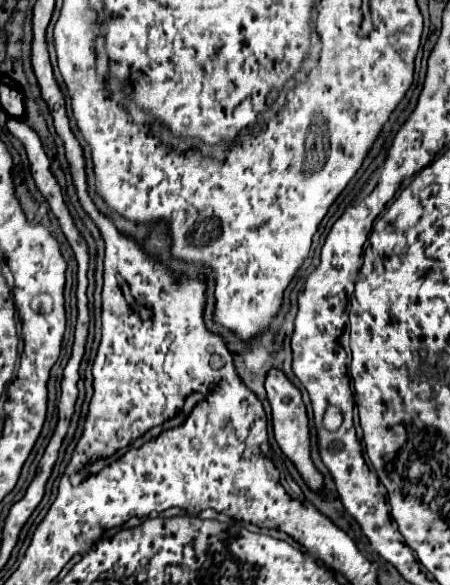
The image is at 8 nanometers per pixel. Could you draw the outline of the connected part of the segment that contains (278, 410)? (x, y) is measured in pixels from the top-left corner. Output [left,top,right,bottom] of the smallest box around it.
[266,370,322,490]

